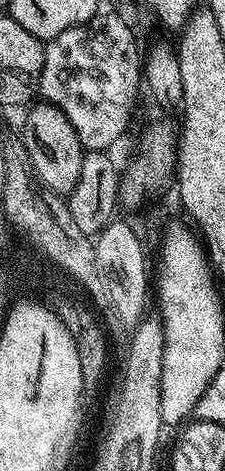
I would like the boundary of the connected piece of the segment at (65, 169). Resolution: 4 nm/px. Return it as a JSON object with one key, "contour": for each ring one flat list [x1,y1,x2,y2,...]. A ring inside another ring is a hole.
{"contour":[[44,100,30,105,25,114,25,147,33,168,41,183,55,193,67,196,79,180,79,168,83,164,83,147,71,120,57,106]]}

